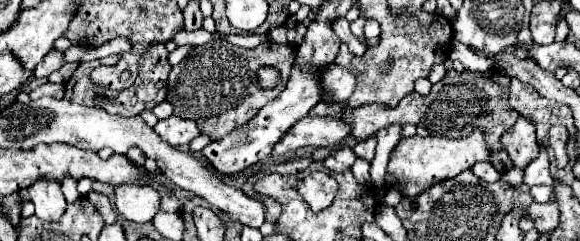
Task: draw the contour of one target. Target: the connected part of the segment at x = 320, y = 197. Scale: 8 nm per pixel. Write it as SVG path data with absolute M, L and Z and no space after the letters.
M313 172L297 183L299 195L313 212L329 207L337 193L337 181L324 172Z

